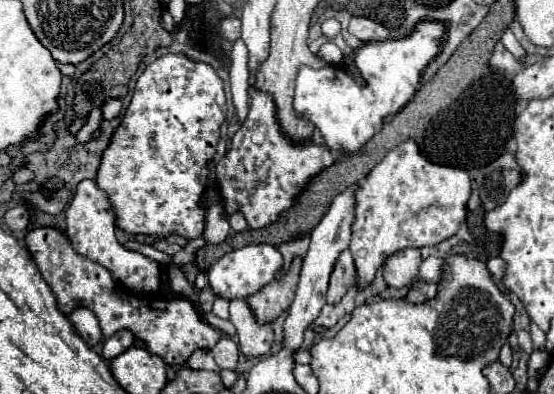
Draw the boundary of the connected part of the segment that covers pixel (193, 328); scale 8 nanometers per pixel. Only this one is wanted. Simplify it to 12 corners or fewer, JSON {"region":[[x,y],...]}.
{"region":[[54,227],[26,249],[58,309],[96,313],[104,337],[128,329],[166,365],[222,333],[188,299],[124,293]]}

